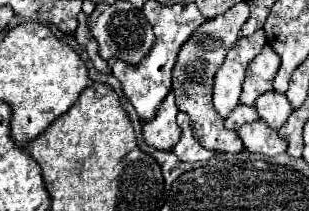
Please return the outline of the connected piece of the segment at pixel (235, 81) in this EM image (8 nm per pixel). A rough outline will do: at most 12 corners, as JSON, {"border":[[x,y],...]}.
{"border":[[265,32],[241,36],[215,76],[213,104],[227,118],[239,104],[247,64]]}

